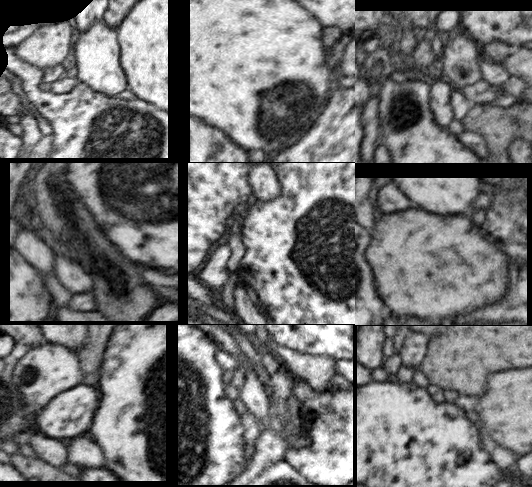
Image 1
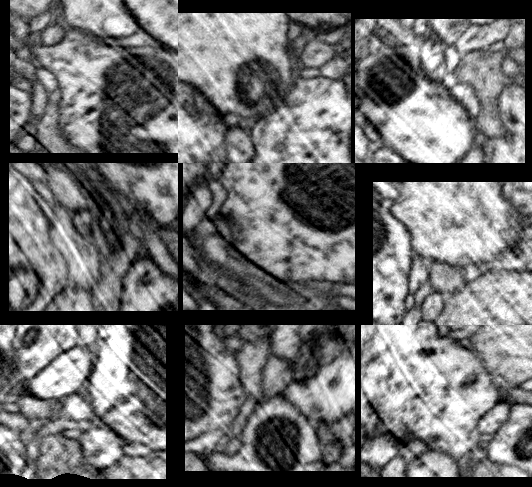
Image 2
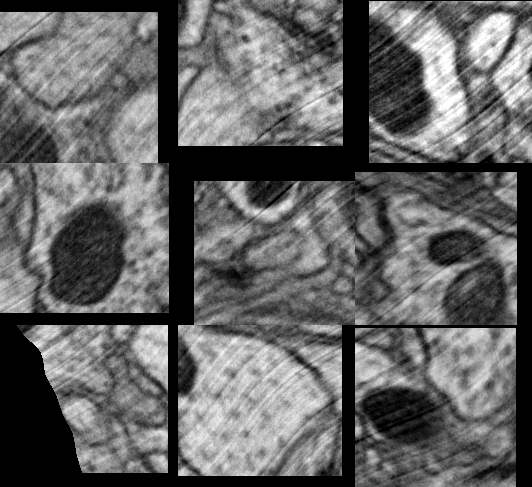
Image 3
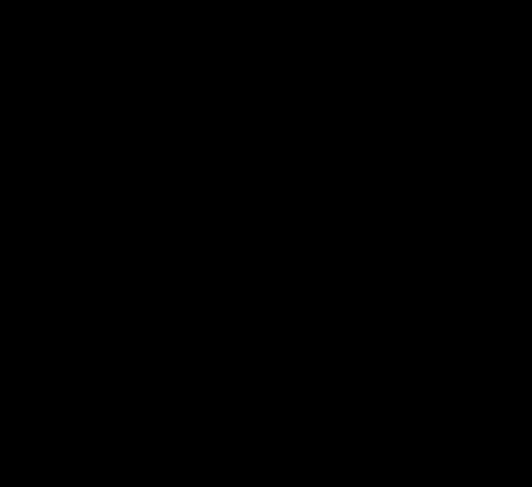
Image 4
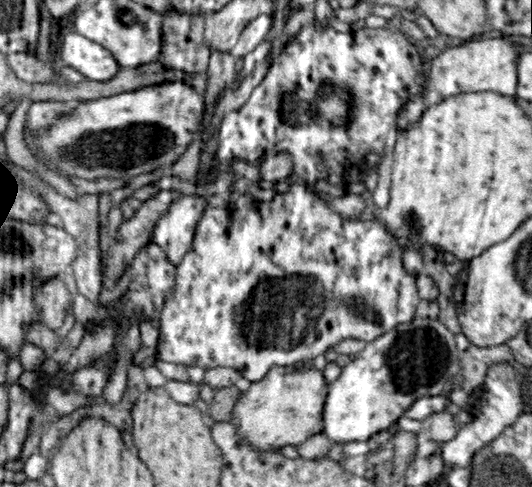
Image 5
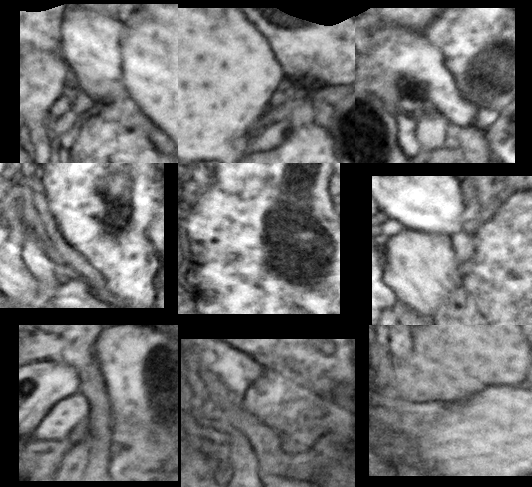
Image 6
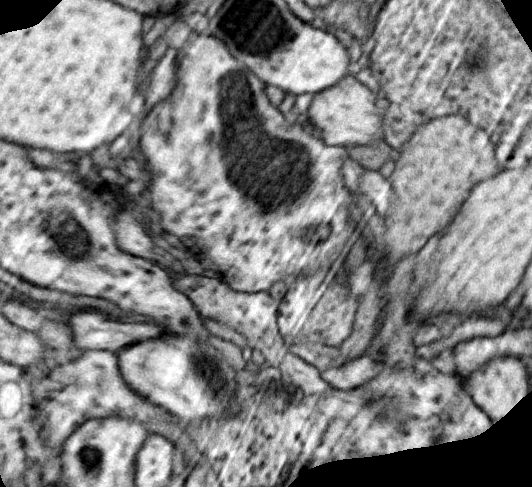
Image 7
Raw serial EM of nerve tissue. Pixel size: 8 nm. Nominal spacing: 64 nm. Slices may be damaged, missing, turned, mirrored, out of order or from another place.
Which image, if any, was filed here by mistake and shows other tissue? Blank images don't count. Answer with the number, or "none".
none

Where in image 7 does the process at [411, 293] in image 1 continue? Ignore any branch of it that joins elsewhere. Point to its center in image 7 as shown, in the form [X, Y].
[345, 111]

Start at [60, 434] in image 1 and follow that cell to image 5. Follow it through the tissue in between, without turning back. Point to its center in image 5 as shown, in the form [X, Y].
[87, 60]

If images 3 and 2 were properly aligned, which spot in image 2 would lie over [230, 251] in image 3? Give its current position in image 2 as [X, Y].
[332, 368]

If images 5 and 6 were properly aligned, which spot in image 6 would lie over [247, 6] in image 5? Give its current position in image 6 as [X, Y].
[9, 268]

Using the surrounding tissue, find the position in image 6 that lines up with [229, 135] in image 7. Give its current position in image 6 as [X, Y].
[283, 188]

